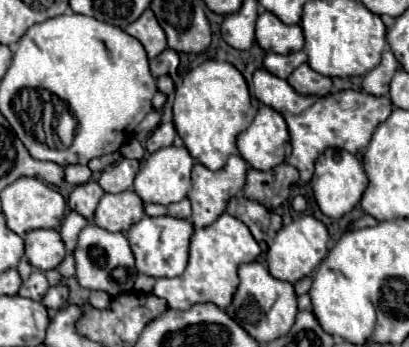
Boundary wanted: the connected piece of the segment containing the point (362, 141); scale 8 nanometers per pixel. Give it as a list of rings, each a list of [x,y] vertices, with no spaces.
[[[257,70],[253,74],[253,92],[259,102],[281,112],[287,122],[293,146],[293,152],[287,162],[295,166],[301,174],[299,182],[293,186],[305,186],[311,180],[313,166],[327,148],[341,148],[351,154],[357,154],[359,150],[367,148],[377,124],[387,120],[393,110],[389,96],[373,96],[357,90],[341,90],[331,92],[327,96],[305,96],[295,92],[287,80],[277,78],[267,70]]]

